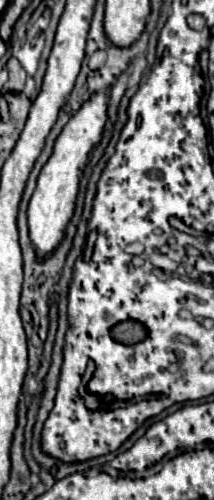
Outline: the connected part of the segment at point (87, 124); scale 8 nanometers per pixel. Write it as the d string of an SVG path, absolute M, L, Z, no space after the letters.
M98 94L92 96L66 124L62 130L62 136L58 136L54 144L54 152L46 166L42 168L38 176L38 186L30 198L28 206L28 224L30 224L30 238L36 248L38 258L46 258L60 242L64 236L64 230L74 214L76 206L76 196L78 196L78 184L82 176L82 168L88 162L88 152L100 142L102 138L102 128L106 122L106 106L108 106L108 96Z

